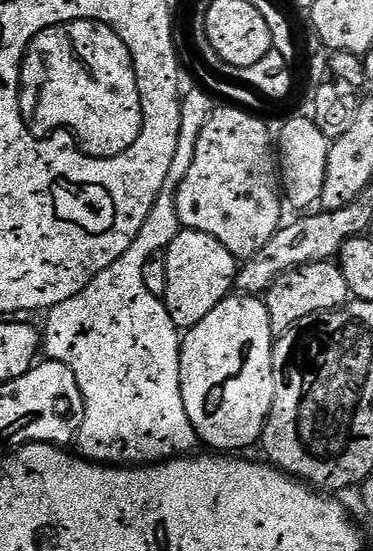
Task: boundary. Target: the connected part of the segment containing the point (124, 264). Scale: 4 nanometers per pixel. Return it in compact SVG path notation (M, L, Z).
M198 88L183 93L181 136L177 139L177 151L173 155L165 187L157 195L153 211L145 215L141 231L137 231L133 243L129 243L129 251L105 267L105 271L101 271L101 275L92 279L84 289L77 291L73 299L65 299L65 303L57 303L57 307L46 310L47 326L41 329L42 352L50 360L65 363L65 367L73 371L77 387L81 387L85 419L77 438L78 456L108 467L134 467L140 463L170 461L173 457L190 454L194 450L191 448L197 445L195 428L193 423L189 423L189 411L185 411L185 399L181 399L181 330L175 326L173 319L169 319L163 299L145 287L145 263L166 251L169 243L177 239L181 228L175 192L181 179L185 179L185 171L189 171L193 163L197 139L201 139L201 131L213 108L212 94L206 88Z

